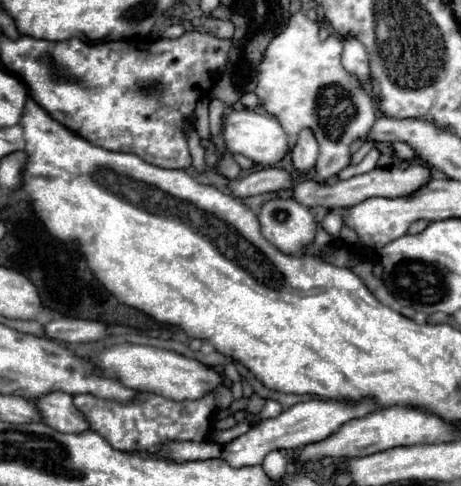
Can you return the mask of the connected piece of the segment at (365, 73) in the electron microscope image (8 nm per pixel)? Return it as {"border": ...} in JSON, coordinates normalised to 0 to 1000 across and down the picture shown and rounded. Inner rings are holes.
{"border":[[[751,74],[746,78],[746,107],[742,107],[742,136],[755,148],[768,148],[768,156],[777,156],[777,165],[798,165],[803,156],[803,136],[798,136],[798,111],[794,99],[785,95],[785,86],[768,74]]]}

